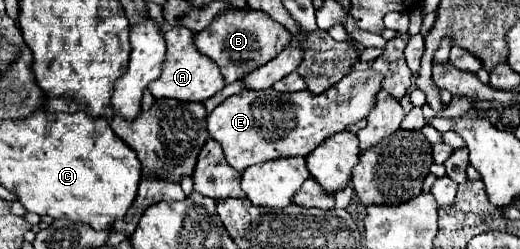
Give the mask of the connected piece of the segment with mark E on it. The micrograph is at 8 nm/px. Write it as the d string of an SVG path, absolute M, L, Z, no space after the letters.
M372 69L350 71L342 81L320 95L308 91L276 93L274 89L246 89L224 99L208 115L208 133L222 145L226 161L236 171L244 171L250 165L270 159L294 155L306 157L326 137L344 131L348 125L358 123L366 113L370 113L376 93L380 91L380 79L380 73Z

